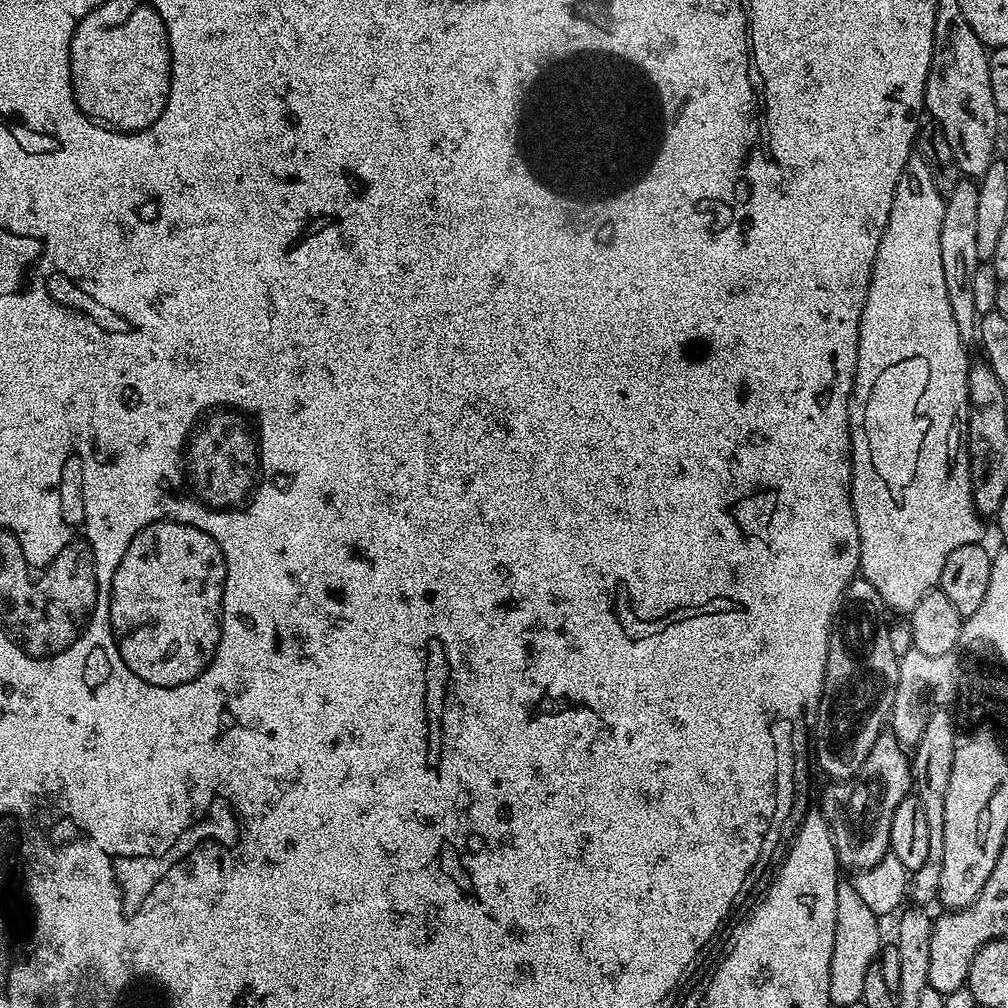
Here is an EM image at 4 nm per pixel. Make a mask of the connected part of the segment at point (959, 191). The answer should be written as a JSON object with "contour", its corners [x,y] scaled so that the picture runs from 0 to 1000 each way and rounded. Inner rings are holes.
{"contour":[[[953,178],[950,186],[938,195],[937,200],[937,211],[935,212],[935,237],[933,237],[931,241],[935,248],[935,276],[938,276],[938,296],[942,296],[942,308],[946,311],[946,319],[950,319],[950,331],[958,339],[967,338],[970,333],[970,313],[966,306],[965,277],[966,270],[974,259],[970,256],[970,188],[968,188],[968,183],[965,182],[963,178]]]}

